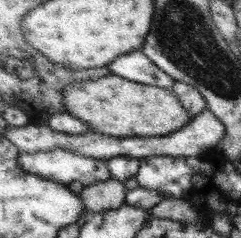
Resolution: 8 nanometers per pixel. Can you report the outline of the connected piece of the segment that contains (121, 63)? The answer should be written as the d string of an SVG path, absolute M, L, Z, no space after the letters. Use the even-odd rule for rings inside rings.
M141 50L127 52L117 56L107 64L109 72L121 76L134 83L158 86L170 90L174 80L166 72L160 70Z

